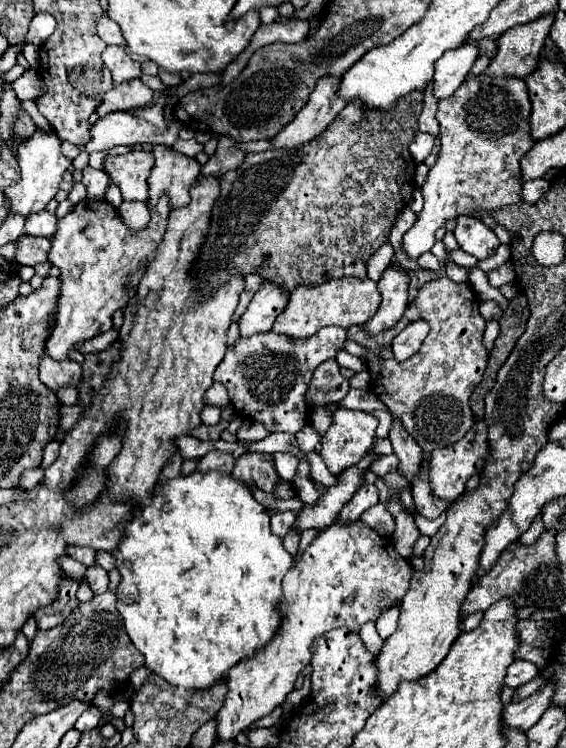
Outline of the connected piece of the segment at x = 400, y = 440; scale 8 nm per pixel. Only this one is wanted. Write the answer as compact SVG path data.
M393 421L389 437L391 437L391 443L393 443L393 453L401 461L399 473L407 481L417 479L417 475L421 471L421 463L423 463L423 451L421 451L421 447L415 443L415 439L411 439L411 435L407 435L403 431L403 427L401 427L399 421Z

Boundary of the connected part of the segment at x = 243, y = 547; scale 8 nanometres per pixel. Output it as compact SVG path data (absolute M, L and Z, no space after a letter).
M193 471L191 475L179 475L175 479L169 479L163 485L157 485L151 493L151 501L143 507L135 507L131 511L131 519L123 531L121 543L111 551L117 559L117 569L121 573L121 583L117 585L117 609L123 617L125 631L133 645L145 655L145 667L157 675L161 675L165 681L169 681L173 687L185 687L185 689L207 689L215 681L227 677L227 671L239 663L245 657L255 655L259 647L271 641L275 635L275 629L279 627L279 611L277 605L281 601L281 581L285 573L291 569L293 559L283 549L283 539L271 533L269 527L269 513L263 505L259 505L245 483L233 477L233 473L221 473L221 471Z

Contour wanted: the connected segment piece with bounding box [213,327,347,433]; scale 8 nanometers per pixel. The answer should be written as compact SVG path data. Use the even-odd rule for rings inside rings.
M325 327L307 339L287 339L287 335L275 335L273 331L251 335L251 339L237 339L233 347L227 347L225 359L215 369L213 379L227 387L235 413L261 421L269 433L297 433L307 425L305 391L315 367L327 359L335 359L345 339L347 333L341 327Z

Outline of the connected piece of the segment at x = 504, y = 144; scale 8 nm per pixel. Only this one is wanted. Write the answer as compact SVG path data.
M479 73L467 79L455 95L439 101L439 157L423 183L425 207L415 225L403 235L403 249L411 259L417 261L421 253L433 247L435 231L447 219L483 211L483 221L495 229L491 211L521 199L519 159L535 145L529 133L529 113L527 85L519 77L489 77L487 73Z

